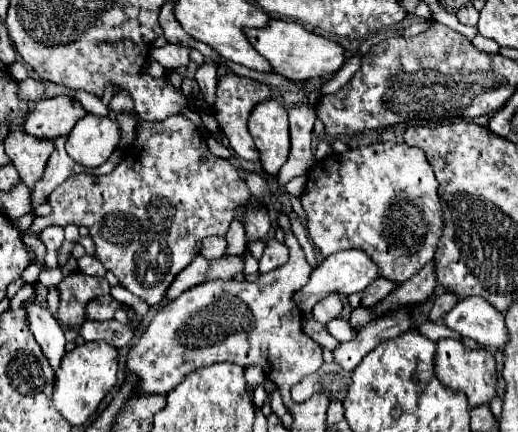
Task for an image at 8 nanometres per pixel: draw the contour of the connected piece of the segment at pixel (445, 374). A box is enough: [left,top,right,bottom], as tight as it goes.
[435,339,497,407]

